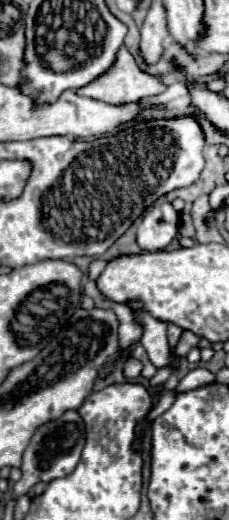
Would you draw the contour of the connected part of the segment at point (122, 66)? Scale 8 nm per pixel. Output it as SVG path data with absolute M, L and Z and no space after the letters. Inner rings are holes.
M123 45L119 49L115 65L111 67L111 73L103 73L103 77L97 77L91 85L77 89L77 93L83 93L85 97L99 99L111 105L119 105L159 95L165 89L167 85L161 79L161 75L151 75L143 71L137 65L135 57L129 53L129 49Z

